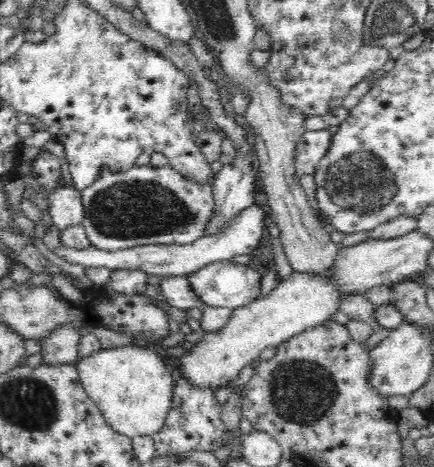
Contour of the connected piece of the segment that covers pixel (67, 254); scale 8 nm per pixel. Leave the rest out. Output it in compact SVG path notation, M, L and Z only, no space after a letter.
M254 205L248 207L240 213L238 217L234 217L228 227L216 235L210 235L208 237L202 236L188 245L140 245L140 247L130 247L130 249L116 249L114 251L108 251L104 249L98 249L94 245L86 247L86 249L78 249L76 247L69 247L68 245L60 245L56 247L52 253L68 263L74 265L82 265L82 267L107 267L108 269L129 269L129 270L140 270L146 272L150 275L157 276L188 276L191 273L194 273L196 270L202 269L205 265L215 261L230 260L235 255L247 254L251 256L252 252L259 247L259 242L265 227L264 219L266 219L266 211L259 205Z

